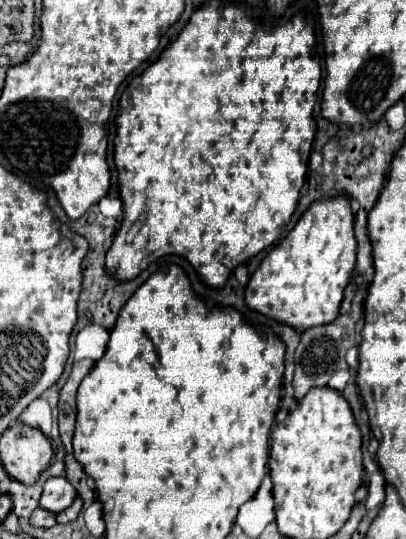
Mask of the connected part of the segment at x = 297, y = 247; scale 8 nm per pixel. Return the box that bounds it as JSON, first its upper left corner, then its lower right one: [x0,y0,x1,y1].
[245,199,355,329]

